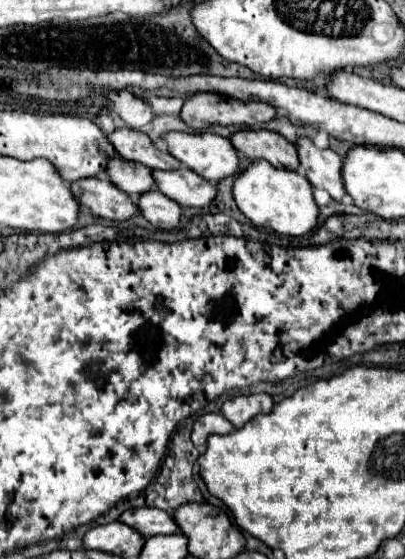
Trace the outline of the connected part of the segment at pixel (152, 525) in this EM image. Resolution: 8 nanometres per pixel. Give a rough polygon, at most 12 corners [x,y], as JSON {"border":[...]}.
{"border":[[157,507],[127,509],[119,521],[145,539],[171,535],[179,527]]}

